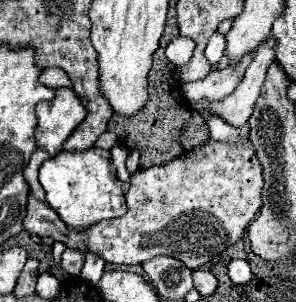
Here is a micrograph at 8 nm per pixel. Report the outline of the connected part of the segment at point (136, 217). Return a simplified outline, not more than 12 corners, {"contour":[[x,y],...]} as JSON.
{"contour":[[208,140],[136,170],[128,212],[70,230],[30,196],[24,226],[110,264],[196,270],[262,206],[248,144]]}

